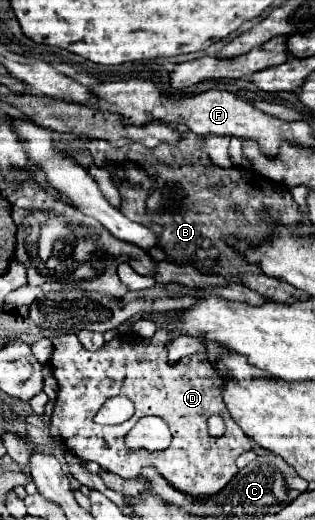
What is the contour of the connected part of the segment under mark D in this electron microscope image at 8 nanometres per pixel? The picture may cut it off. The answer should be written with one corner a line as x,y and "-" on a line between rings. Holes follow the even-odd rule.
157,330
151,340
117,336
103,348
89,352
81,346
75,334
51,338
51,370
59,382
59,396
51,416
51,424
61,430
65,446
85,462
97,462
103,470
109,470
125,480
139,478
143,468
153,466
175,490
195,498
211,498
219,494
229,480
237,474
237,456
251,450
249,438
231,420
221,396
223,380
219,372
209,364
207,354
195,354
181,358
179,362
167,360
165,342
169,334
-
111,396
127,396
135,404
135,414
117,426
101,426
93,422
93,416
-
221,414
227,432
221,438
207,434
207,418
-
143,416
159,416
171,430
171,446
163,452
137,450
129,452
123,444
125,434

